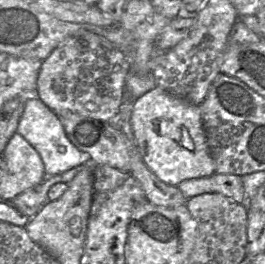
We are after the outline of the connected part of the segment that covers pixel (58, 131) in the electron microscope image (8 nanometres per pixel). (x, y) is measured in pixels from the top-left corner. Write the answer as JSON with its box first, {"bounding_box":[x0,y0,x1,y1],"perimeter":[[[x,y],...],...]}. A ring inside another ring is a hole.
{"bounding_box":[17,98,91,176],"perimeter":[[[38,98],[26,102],[17,133],[39,153],[45,166],[46,176],[59,175],[75,167],[91,164],[91,156],[71,143],[57,114]]]}

